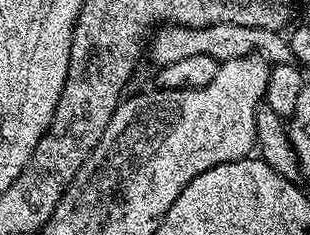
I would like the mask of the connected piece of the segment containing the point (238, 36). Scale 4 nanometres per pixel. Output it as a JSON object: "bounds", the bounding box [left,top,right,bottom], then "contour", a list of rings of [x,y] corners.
{"bounds":[150,24,293,66],"contour":[[[165,24],[151,33],[150,56],[151,52],[153,65],[156,66],[182,62],[194,54],[210,54],[210,58],[221,62],[247,56],[261,56],[268,61],[269,65],[293,63],[287,35],[258,26],[234,26],[233,24],[215,24],[201,28],[183,28],[181,24]]]}

